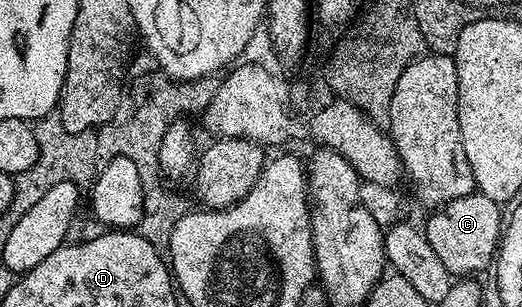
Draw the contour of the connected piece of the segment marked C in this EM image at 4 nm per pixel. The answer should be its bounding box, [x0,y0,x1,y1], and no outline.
[425,192,503,275]

